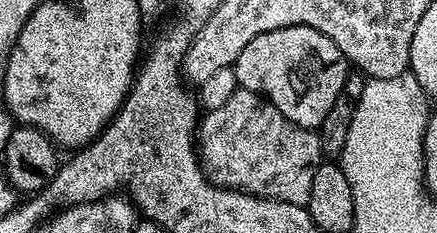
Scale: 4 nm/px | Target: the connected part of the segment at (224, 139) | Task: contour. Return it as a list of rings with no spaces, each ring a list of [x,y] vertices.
[[[239,88],[224,102],[224,106],[211,108],[200,122],[200,135],[196,140],[203,168],[215,184],[233,188],[239,192],[251,192],[254,196],[269,196],[272,200],[283,200],[303,206],[309,205],[312,194],[312,178],[324,162],[322,137],[317,131],[301,128],[280,114],[276,106],[265,96]]]

